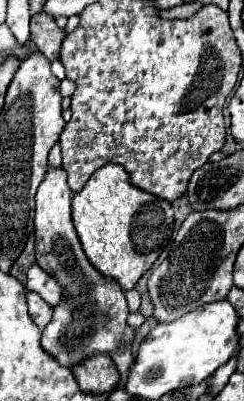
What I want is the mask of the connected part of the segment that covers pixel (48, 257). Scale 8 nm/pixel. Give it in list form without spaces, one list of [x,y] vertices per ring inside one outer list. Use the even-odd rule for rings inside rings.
[[[48,168],[36,192],[34,216],[36,262],[44,272],[54,276],[64,290],[64,298],[54,306],[54,320],[42,330],[40,344],[46,354],[70,370],[94,354],[122,352],[124,342],[132,342],[138,334],[138,328],[126,322],[130,310],[120,284],[100,274],[82,250],[70,218],[72,196],[74,192],[66,184],[66,172],[62,168]]]

